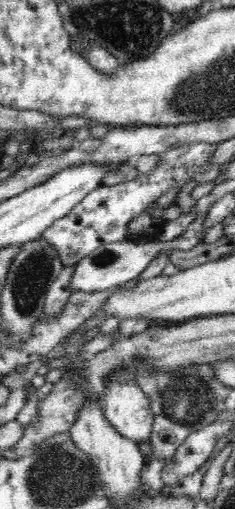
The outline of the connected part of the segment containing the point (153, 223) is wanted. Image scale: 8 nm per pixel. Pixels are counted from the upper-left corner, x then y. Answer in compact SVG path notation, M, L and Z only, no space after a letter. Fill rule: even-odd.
M157 200L151 203L146 211L130 221L126 230L126 241L138 242L141 238L158 240L157 236L166 224L163 210L165 209L160 209Z

